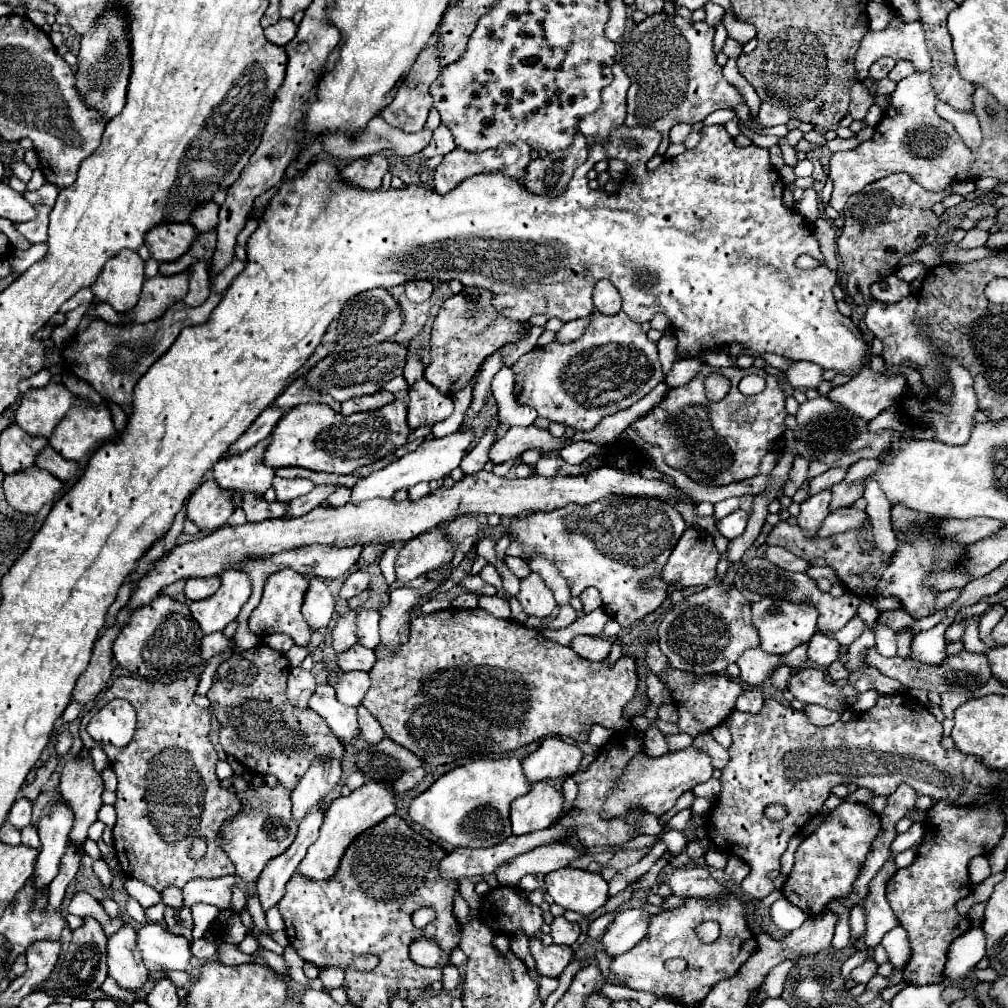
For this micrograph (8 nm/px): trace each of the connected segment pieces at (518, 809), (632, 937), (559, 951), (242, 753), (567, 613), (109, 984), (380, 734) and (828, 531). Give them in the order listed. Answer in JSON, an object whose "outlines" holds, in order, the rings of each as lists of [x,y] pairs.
{"outlines":[[[[538,781],[532,789],[512,803],[512,833],[524,835],[548,829],[562,815],[564,795],[548,781]]],[[[640,907],[616,913],[612,925],[606,929],[602,937],[606,955],[616,957],[630,951],[642,937],[648,935],[648,927],[650,927],[650,915]]],[[[530,939],[530,951],[536,959],[536,973],[544,977],[558,977],[572,961],[574,951],[568,945],[544,945],[542,939]]],[[[260,645],[254,651],[232,655],[218,667],[216,681],[208,691],[208,699],[220,723],[220,743],[224,751],[236,757],[252,773],[274,775],[280,785],[292,791],[314,761],[324,761],[324,759],[344,761],[344,745],[338,741],[338,737],[334,737],[334,733],[328,729],[326,721],[318,713],[314,713],[312,709],[298,709],[288,701],[286,697],[288,671],[290,663],[282,653],[276,653],[274,649]]],[[[566,605],[566,607],[560,609],[558,617],[554,617],[554,619],[550,619],[550,623],[546,623],[546,629],[552,629],[552,631],[564,629],[564,627],[568,627],[572,621],[576,621],[576,617],[578,617],[576,611],[574,611],[570,605]]],[[[106,977],[106,981],[102,983],[100,989],[110,997],[118,997],[118,999],[124,999],[124,1001],[132,1003],[132,997],[128,997],[128,993],[120,993],[120,987],[116,987],[116,981],[112,981],[110,977]]],[[[362,705],[358,707],[358,723],[360,723],[360,733],[368,745],[378,745],[386,737],[380,723]]],[[[842,507],[842,509],[830,511],[830,515],[822,521],[822,525],[818,529],[818,537],[830,537],[836,533],[844,533],[846,529],[862,525],[864,517],[866,517],[866,513],[858,511],[854,507]]]]}

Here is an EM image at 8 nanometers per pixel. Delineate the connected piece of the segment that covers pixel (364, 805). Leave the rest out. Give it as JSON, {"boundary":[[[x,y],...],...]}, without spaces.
{"boundary":[[[368,781],[362,787],[354,789],[348,797],[334,799],[330,803],[330,807],[326,809],[318,841],[308,847],[308,853],[306,853],[306,857],[300,863],[296,873],[302,873],[310,879],[328,879],[328,877],[332,877],[338,869],[338,863],[340,863],[340,857],[342,857],[344,849],[352,843],[352,839],[356,835],[360,835],[362,831],[366,831],[368,827],[380,823],[382,819],[386,819],[394,811],[396,811],[394,791],[388,785],[380,783],[380,781]]]}

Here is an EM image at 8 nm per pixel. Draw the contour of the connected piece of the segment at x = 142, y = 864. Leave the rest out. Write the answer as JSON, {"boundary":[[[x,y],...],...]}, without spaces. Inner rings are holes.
{"boundary":[[[124,675],[118,677],[94,703],[94,707],[82,717],[80,721],[80,737],[84,741],[84,747],[102,747],[100,743],[92,741],[92,737],[86,733],[86,723],[92,719],[98,709],[102,709],[104,703],[122,697],[132,703],[132,707],[138,713],[138,725],[136,725],[136,737],[126,747],[102,747],[108,755],[108,761],[118,777],[118,789],[116,789],[116,815],[118,821],[114,825],[114,851],[116,859],[124,867],[124,873],[128,877],[136,877],[138,881],[154,887],[156,891],[164,891],[166,887],[184,887],[192,879],[214,879],[214,877],[224,877],[224,875],[236,875],[236,869],[232,867],[230,857],[224,853],[222,845],[216,841],[220,827],[224,821],[236,817],[240,813],[240,801],[236,795],[228,789],[222,789],[218,785],[216,777],[216,763],[218,755],[208,741],[208,731],[210,731],[210,711],[202,709],[194,703],[194,691],[198,687],[198,677],[188,677],[188,679],[178,679],[168,685],[154,683]],[[196,837],[206,839],[208,851],[202,859],[190,857],[190,841]]]}

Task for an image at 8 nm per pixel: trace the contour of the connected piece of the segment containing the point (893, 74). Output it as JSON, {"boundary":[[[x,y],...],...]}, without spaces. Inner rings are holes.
{"boundary":[[[898,61],[896,63],[896,67],[890,71],[890,79],[892,81],[900,81],[902,77],[908,77],[908,75],[912,75],[916,69],[914,69],[914,65],[912,65],[912,61]]]}

